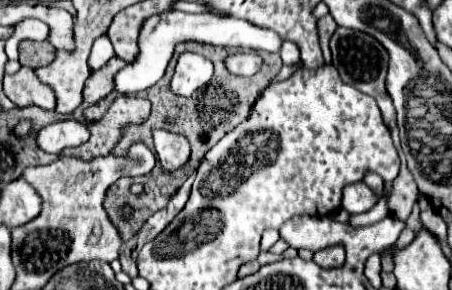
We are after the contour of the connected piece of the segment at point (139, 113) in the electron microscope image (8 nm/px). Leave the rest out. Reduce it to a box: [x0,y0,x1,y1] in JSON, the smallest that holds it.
[64,99,150,159]

